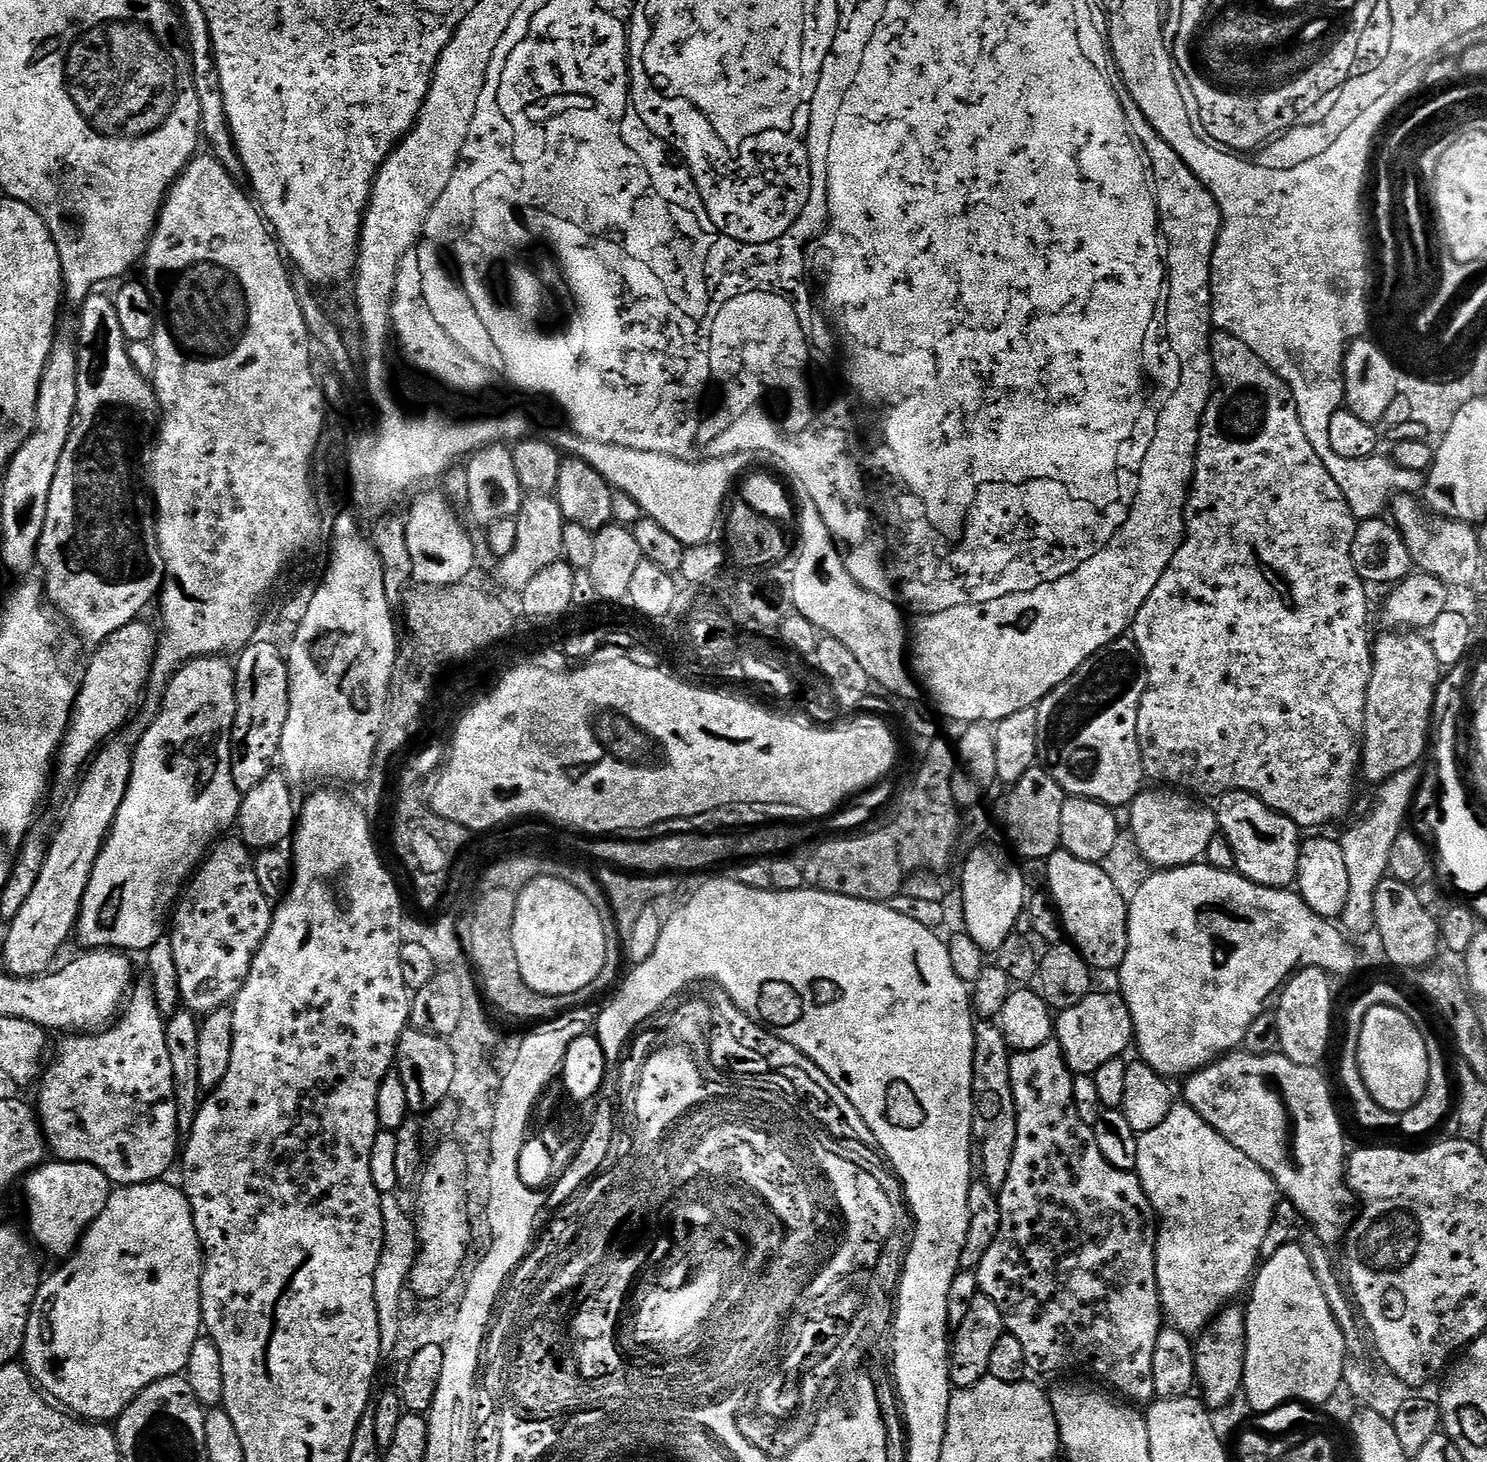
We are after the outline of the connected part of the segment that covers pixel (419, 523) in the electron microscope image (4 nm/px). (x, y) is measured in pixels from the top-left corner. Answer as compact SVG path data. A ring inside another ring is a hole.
M432 490L421 491L412 509L406 512L405 536L413 563L412 579L416 584L425 584L423 587L428 590L455 588L469 579L476 564L476 548L456 517L457 509L439 491L428 491Z

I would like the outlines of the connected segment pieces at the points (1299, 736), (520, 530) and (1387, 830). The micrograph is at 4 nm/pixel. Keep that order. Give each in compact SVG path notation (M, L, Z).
M1217 331L1212 337L1211 349L1214 387L1200 423L1200 441L1196 447L1196 470L1192 474L1188 502L1184 506L1184 541L1174 554L1166 574L1162 574L1158 586L1154 586L1150 598L1146 598L1142 610L1138 610L1136 620L1130 629L1130 635L1136 642L1136 649L1139 650L1140 657L1144 659L1144 670L1148 673L1148 689L1142 694L1142 702L1138 710L1138 742L1144 763L1144 774L1149 781L1161 780L1159 782L1161 785L1171 786L1173 789L1183 790L1185 793L1195 794L1200 798L1206 798L1204 796L1219 798L1228 792L1249 792L1251 796L1257 796L1262 803L1273 808L1275 812L1281 812L1286 818L1293 820L1297 828L1320 830L1323 829L1320 828L1323 824L1328 824L1331 820L1342 819L1352 804L1352 791L1356 788L1356 780L1358 784L1358 773L1360 772L1360 750L1364 739L1364 715L1366 714L1366 690L1370 686L1370 678L1372 677L1370 636L1368 640L1369 589L1364 581L1358 578L1358 574L1354 570L1354 562L1350 558L1350 546L1354 542L1358 521L1352 516L1341 490L1327 474L1326 466L1320 461L1318 454L1314 454L1314 446L1310 446L1310 441L1306 438L1306 430L1302 430L1302 422L1298 418L1296 403L1286 382L1282 382L1282 378L1278 378L1278 374L1272 372L1270 366L1266 366L1262 362L1262 358L1258 358L1258 354L1254 354L1254 350L1250 350L1250 346L1246 346L1246 342L1238 342L1238 338L1234 338L1230 334Z
M529 495L520 508L516 521L516 541L514 550L499 561L500 569L496 576L508 588L522 590L546 566L561 563L564 550L562 532L566 523L558 502L552 496Z
M1419 767L1407 768L1394 774L1394 778L1379 785L1377 792L1380 793L1377 794L1368 817L1358 821L1353 828L1346 829L1344 836L1339 837L1346 861L1346 875L1350 878L1350 892L1346 894L1342 928L1345 933L1353 937L1360 936L1363 932L1371 933L1376 927L1374 890L1388 876L1390 849L1394 846L1394 838L1398 838L1398 834L1405 831L1404 819L1408 816L1408 808L1410 812L1413 807L1414 797L1421 786L1421 779L1422 772Z

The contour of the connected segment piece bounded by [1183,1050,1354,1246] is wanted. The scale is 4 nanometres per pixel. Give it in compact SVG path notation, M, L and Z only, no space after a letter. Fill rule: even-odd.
M1233 1050L1183 1081L1183 1103L1218 1130L1230 1146L1238 1146L1246 1158L1258 1162L1258 1166L1274 1178L1281 1197L1294 1204L1303 1223L1312 1224L1312 1232L1316 1235L1313 1237L1325 1246L1333 1246L1343 1241L1354 1219L1354 1197L1346 1179L1344 1128L1340 1125L1332 1092L1320 1071L1319 1067L1298 1066L1298 1062L1290 1062L1283 1054L1259 1056Z

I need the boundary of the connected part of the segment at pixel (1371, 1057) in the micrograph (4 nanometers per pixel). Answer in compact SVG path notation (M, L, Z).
M1373 1003L1364 1014L1362 1034L1358 1038L1356 1057L1366 1082L1366 1090L1391 1112L1402 1113L1418 1106L1430 1078L1430 1062L1424 1041L1425 1033L1406 1014L1403 1007Z

